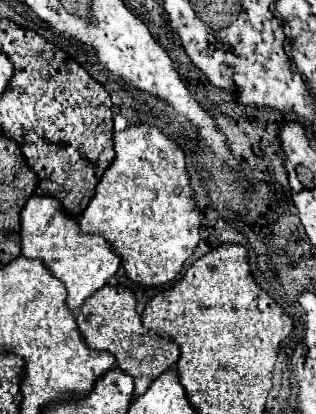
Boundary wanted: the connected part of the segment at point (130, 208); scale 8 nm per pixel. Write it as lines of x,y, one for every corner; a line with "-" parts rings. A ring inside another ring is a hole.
131,123
121,133
115,133
113,139
115,159
97,183
95,195
89,201
87,209
79,215
79,227
83,233
103,235
113,245
115,253
121,255
125,273
131,281
145,287
169,283
181,273
183,263
191,257
193,249
199,243
201,215
195,205
195,191
189,183
185,153
157,125
149,123

